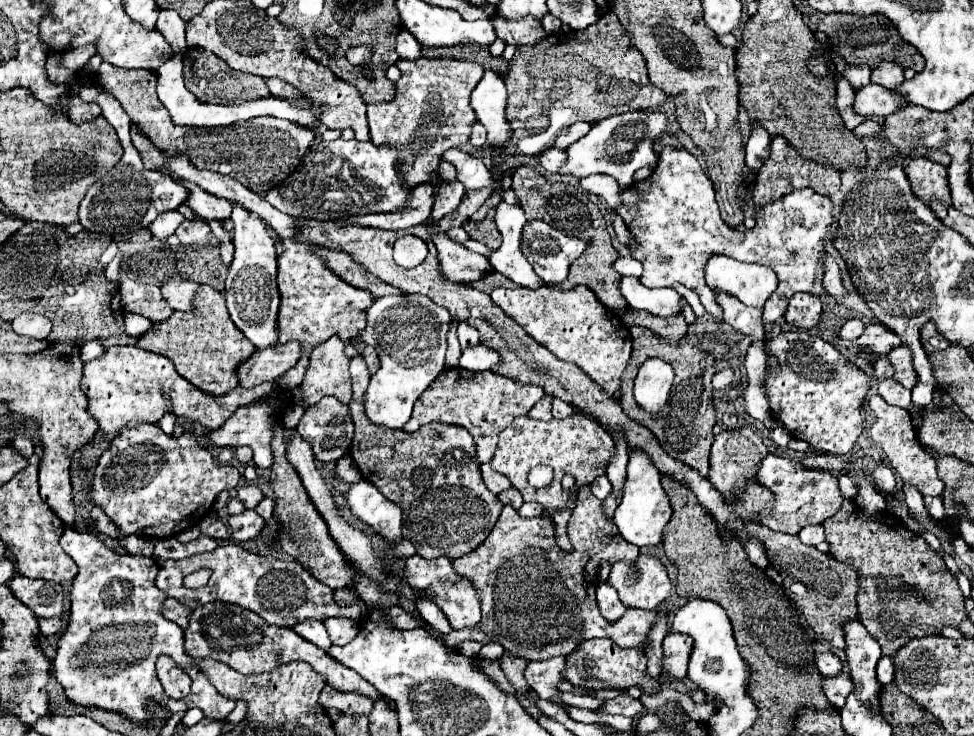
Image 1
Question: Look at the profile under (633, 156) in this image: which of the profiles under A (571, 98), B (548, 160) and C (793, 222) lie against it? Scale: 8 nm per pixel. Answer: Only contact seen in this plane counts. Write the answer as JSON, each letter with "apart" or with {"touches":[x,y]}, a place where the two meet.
{"A":{"touches":[625,112]},"B":{"touches":[565,161]},"C":{"touches":[608,175]}}

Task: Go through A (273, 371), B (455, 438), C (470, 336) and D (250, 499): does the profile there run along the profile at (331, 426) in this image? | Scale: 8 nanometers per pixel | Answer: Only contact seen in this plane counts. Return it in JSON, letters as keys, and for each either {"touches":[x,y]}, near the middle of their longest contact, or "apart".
{"A":"apart","B":{"touches":[354,428]},"C":"apart","D":"apart"}

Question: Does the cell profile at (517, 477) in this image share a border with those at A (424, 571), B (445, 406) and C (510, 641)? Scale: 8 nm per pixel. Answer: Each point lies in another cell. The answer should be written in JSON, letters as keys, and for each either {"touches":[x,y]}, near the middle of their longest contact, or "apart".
{"A":"apart","B":{"touches":[501,432]},"C":{"touches":[581,486]}}

